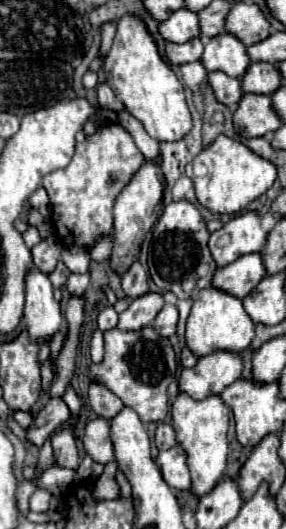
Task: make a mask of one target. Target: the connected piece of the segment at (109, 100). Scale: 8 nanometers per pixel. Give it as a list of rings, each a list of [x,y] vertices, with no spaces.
[[[102,83],[102,85],[98,87],[98,103],[100,103],[100,107],[106,107],[106,109],[110,109],[110,111],[122,111],[122,109],[124,109],[122,101],[116,99],[114,91],[112,91],[106,83]]]

